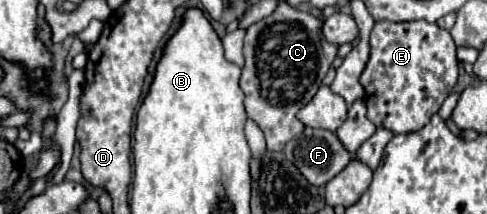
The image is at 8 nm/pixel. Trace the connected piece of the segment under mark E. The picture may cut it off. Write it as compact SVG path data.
M377 21L371 31L371 57L361 73L369 121L395 135L421 131L457 83L459 61L455 51L449 31L437 23Z

